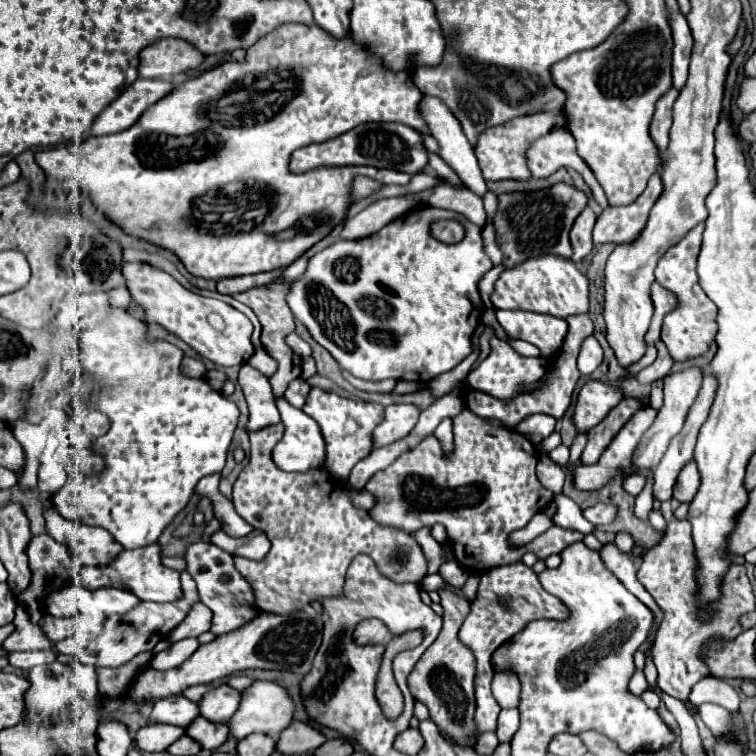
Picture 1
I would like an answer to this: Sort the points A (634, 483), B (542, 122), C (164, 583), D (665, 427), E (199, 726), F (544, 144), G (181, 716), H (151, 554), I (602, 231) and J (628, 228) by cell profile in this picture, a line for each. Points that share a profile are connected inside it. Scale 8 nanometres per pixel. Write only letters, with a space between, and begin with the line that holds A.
A
B
C H
D
E
F
G
I J

